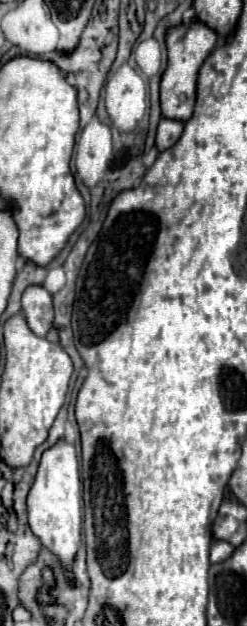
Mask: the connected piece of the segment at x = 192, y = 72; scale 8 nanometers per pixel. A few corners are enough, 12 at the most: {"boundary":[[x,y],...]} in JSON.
{"boundary":[[199,21],[167,31],[161,113],[193,115],[197,73],[217,33]]}

